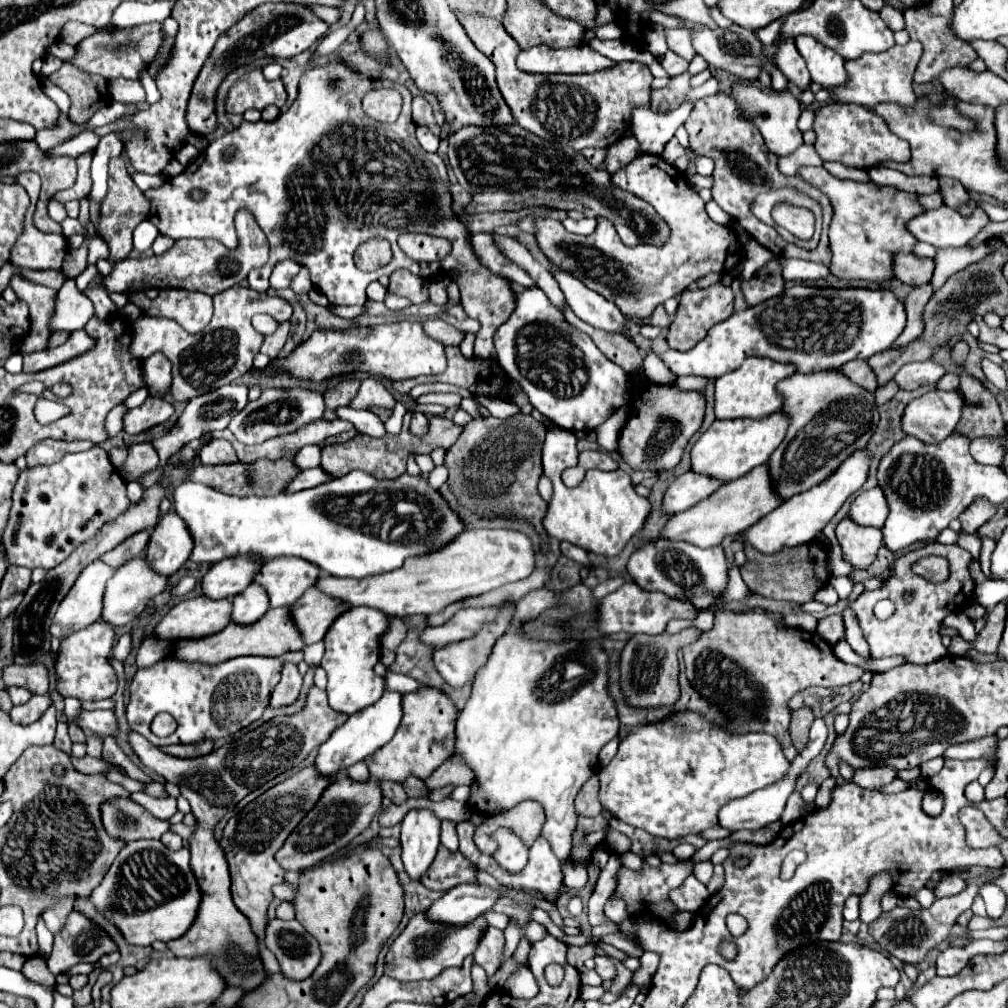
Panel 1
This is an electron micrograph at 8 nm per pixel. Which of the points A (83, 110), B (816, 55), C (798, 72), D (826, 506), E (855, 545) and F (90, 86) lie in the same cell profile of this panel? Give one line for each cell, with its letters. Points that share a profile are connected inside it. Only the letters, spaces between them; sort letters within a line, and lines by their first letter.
A F
B
C
D
E

